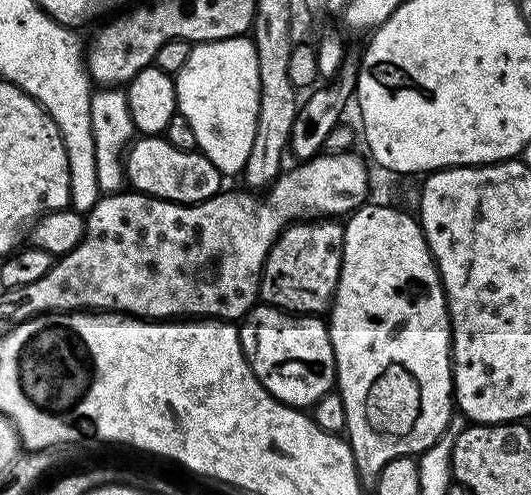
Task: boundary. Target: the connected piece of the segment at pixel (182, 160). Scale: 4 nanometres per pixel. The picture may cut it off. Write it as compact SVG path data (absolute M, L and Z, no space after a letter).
M142 136L137 139L133 143L132 146L132 152L134 150L134 155L129 155L128 158L128 182L129 185L133 187L135 191L141 192L143 194L151 194L154 198L166 198L170 202L185 202L187 204L192 202L203 202L204 200L208 200L210 197L212 197L213 194L219 193L223 189L222 182L224 182L224 175L218 171L216 167L213 166L213 164L204 157L201 152L195 152L192 150L181 150L180 148L172 148L172 144L168 144L166 142L165 137L162 136Z

